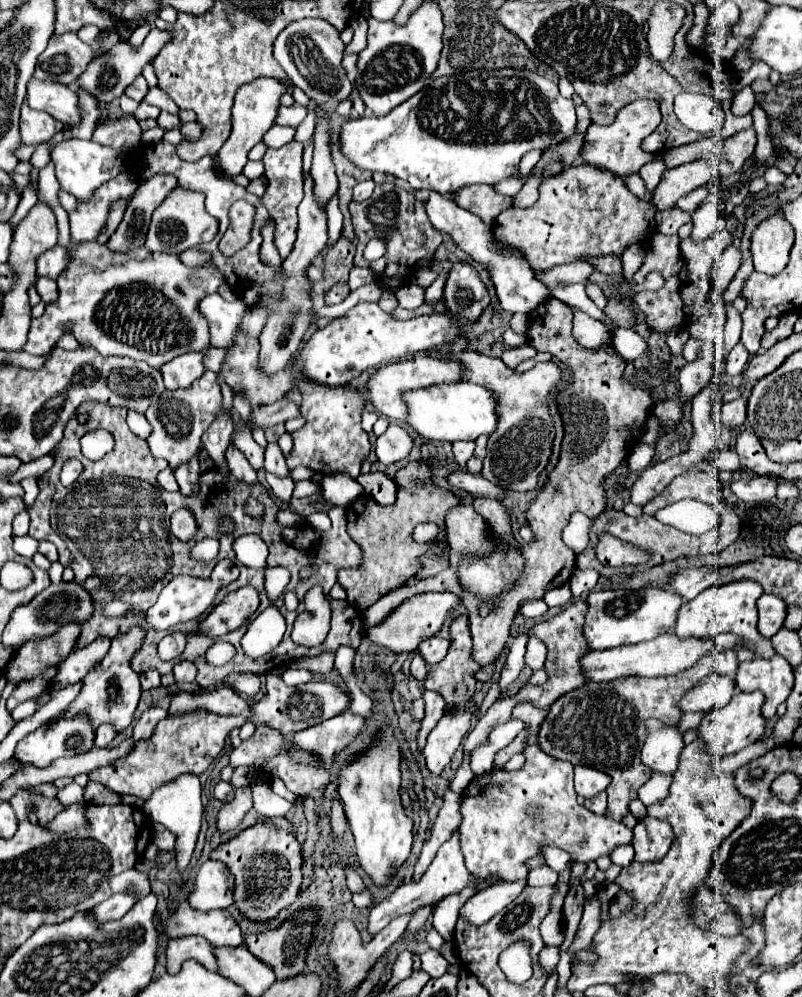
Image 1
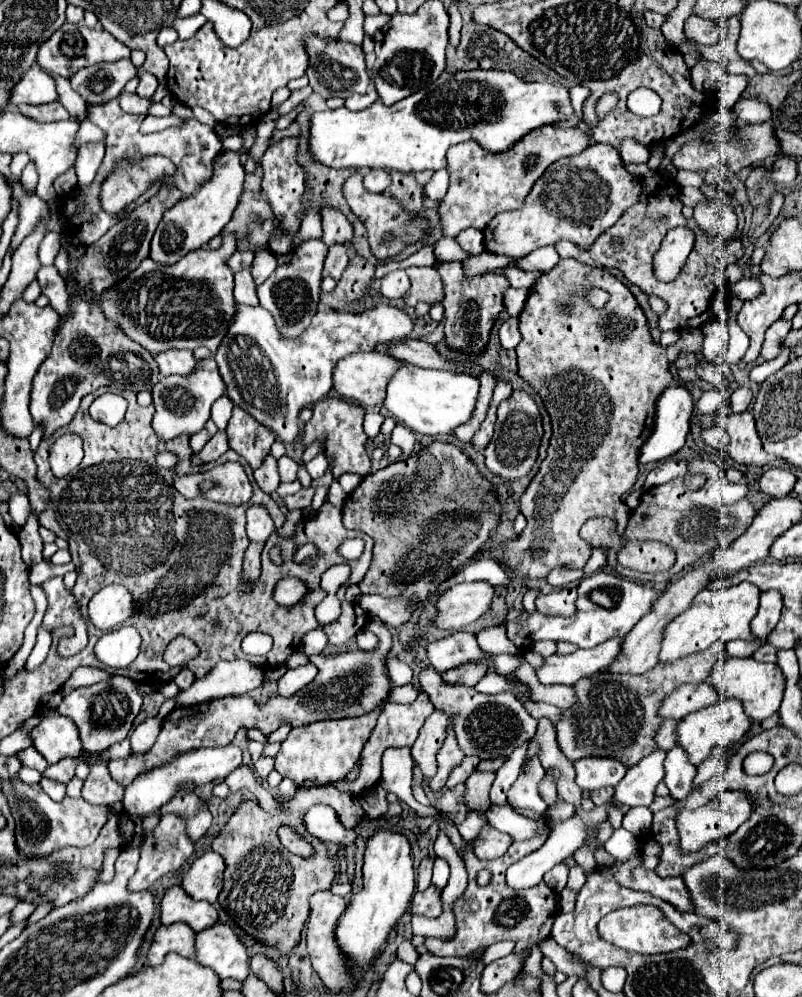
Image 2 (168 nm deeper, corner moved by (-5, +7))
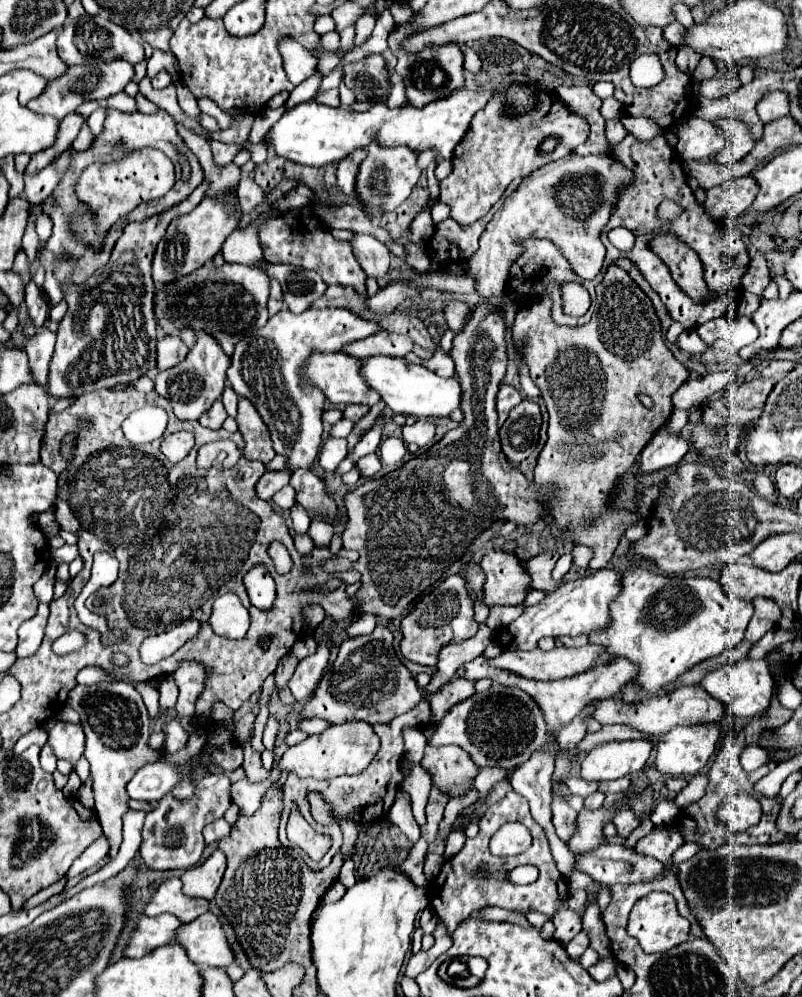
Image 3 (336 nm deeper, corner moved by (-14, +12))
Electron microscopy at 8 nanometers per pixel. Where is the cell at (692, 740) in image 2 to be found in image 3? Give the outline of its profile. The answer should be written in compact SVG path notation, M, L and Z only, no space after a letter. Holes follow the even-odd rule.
M722 725L674 727L658 741L656 767L666 775L696 775L712 757Z

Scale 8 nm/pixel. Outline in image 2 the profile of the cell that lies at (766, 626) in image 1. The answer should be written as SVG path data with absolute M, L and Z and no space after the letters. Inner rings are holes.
M763 592L761 602L759 602L759 612L751 620L751 634L765 640L769 632L777 626L781 608L783 608L783 600L777 592Z

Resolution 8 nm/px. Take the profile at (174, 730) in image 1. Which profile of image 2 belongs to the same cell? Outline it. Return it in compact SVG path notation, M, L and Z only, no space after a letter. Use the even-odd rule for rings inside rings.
M369 618L367 628L379 638L379 644L375 650L351 650L337 656L317 656L317 668L319 674L315 680L299 690L291 698L273 696L265 702L265 706L257 706L249 696L227 696L211 702L201 702L191 708L175 708L163 722L163 730L155 742L155 746L147 754L133 754L129 758L111 760L109 772L113 780L117 780L123 786L129 786L135 776L141 772L153 770L165 762L169 762L173 756L181 752L189 752L195 748L213 748L213 746L227 746L231 744L237 734L237 730L243 728L259 728L263 734L271 734L281 724L291 726L307 726L319 720L337 720L337 718L349 718L349 716L363 716L367 712L377 710L389 696L389 676L385 660L391 650L391 632L379 618Z

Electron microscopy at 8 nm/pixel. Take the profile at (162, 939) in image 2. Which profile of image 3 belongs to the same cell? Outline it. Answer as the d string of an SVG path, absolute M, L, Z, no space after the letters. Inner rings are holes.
M162 913L158 917L142 917L138 931L132 933L130 937L130 945L124 951L126 957L144 957L146 953L154 951L156 947L162 945L170 945L176 939L176 931L182 927L180 919L176 919L174 915Z

